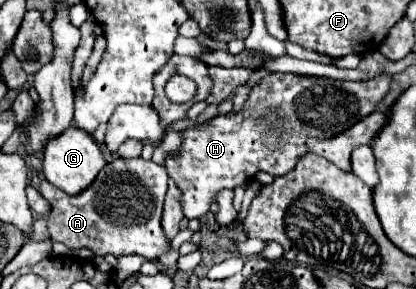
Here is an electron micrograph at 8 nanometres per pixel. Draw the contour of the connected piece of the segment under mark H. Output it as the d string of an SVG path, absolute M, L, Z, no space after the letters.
M270 73L252 87L240 113L216 115L200 125L180 131L182 145L166 155L168 175L182 189L182 207L188 219L202 219L216 201L220 189L244 185L258 171L286 175L296 159L306 153L308 137L334 137L370 115L388 93L392 77L378 75L370 81L352 83L330 77L294 73Z

